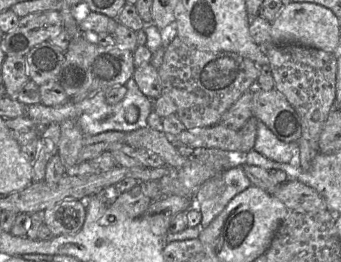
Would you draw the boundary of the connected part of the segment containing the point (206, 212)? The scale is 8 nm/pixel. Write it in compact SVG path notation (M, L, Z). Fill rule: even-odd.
M242 167L231 168L207 180L197 191L192 199L192 209L198 209L202 215L200 231L208 227L226 208L229 202L242 191L251 186L250 180L245 175Z

